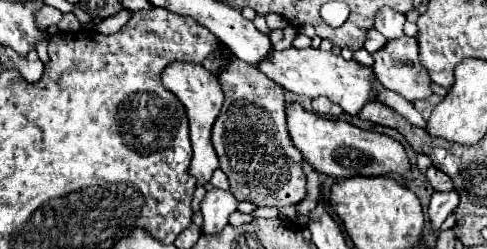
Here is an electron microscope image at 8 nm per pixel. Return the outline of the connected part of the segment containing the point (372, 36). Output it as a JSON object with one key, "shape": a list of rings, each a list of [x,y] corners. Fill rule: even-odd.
{"shape":[[[371,29],[371,31],[367,31],[367,39],[365,39],[365,49],[369,51],[369,53],[373,53],[373,51],[379,51],[379,47],[383,47],[383,43],[385,43],[387,39],[383,39],[383,35],[379,35],[375,29]]]}

